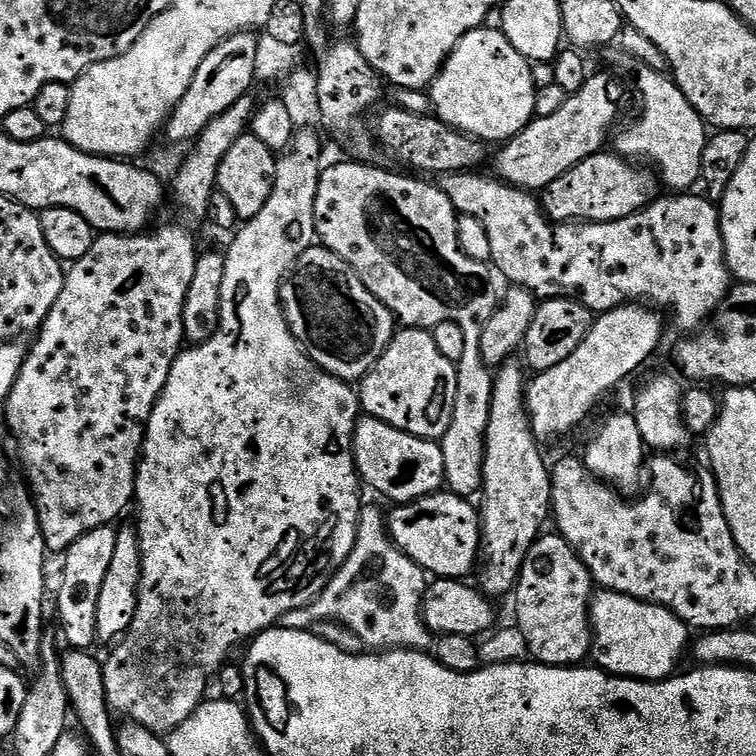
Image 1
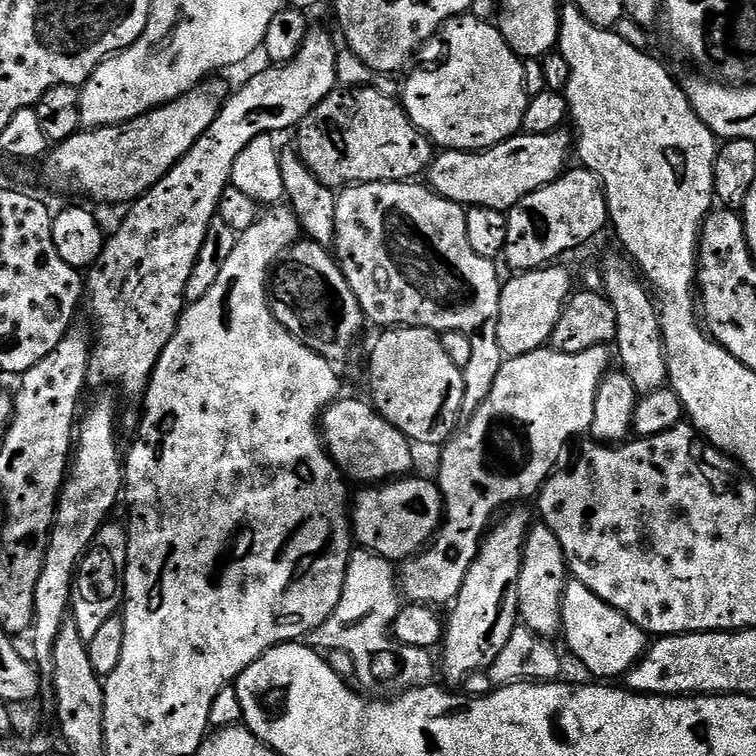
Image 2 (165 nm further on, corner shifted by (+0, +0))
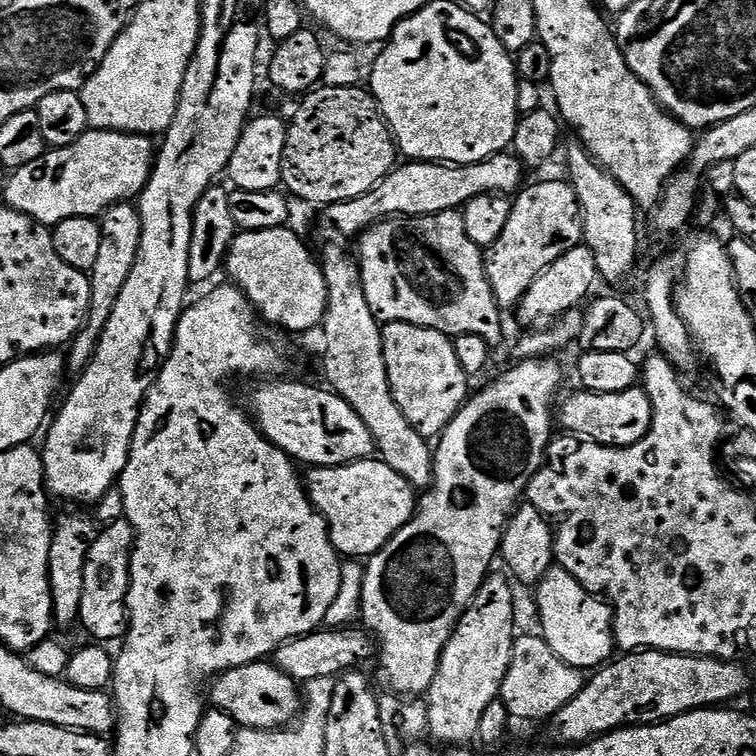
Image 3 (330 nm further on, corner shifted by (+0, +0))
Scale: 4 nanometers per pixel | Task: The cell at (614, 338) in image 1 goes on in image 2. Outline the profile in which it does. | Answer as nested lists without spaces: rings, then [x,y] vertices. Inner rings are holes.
[[[602,344],[590,350],[582,350],[582,354],[566,354],[551,346],[543,346],[532,353],[505,359],[482,406],[478,406],[476,413],[467,417],[463,427],[443,445],[438,483],[440,493],[444,496],[444,519],[427,547],[411,557],[398,572],[398,587],[411,603],[451,605],[462,590],[462,582],[466,582],[466,574],[486,533],[501,515],[502,509],[528,502],[524,500],[531,496],[533,499],[561,463],[560,455],[563,454],[564,447],[575,436],[580,436],[583,432],[585,435],[591,429],[598,386],[610,371],[608,352],[609,349]],[[508,420],[521,424],[525,437],[508,436]],[[504,464],[524,464],[524,469],[521,472],[504,472]]]

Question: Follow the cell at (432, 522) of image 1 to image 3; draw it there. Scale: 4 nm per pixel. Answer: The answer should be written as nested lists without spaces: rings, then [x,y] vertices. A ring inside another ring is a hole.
[[[379,458],[356,460],[353,464],[312,468],[306,476],[308,497],[324,515],[337,553],[344,558],[373,556],[402,526],[412,521],[418,503],[417,489],[402,474],[390,470]]]

